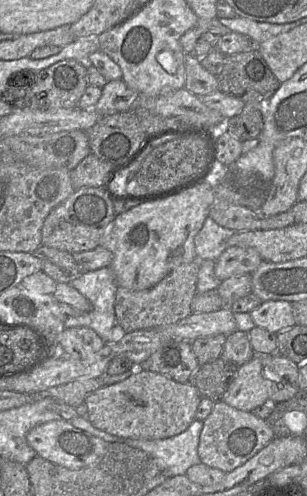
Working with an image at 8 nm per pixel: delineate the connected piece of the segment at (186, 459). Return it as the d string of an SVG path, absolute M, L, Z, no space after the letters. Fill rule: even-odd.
M86 416L73 417L75 428L101 438L107 444L120 442L148 453L167 478L185 475L188 468L201 463L197 449L203 422L194 419L182 433L164 439L132 439L108 434L95 428Z

